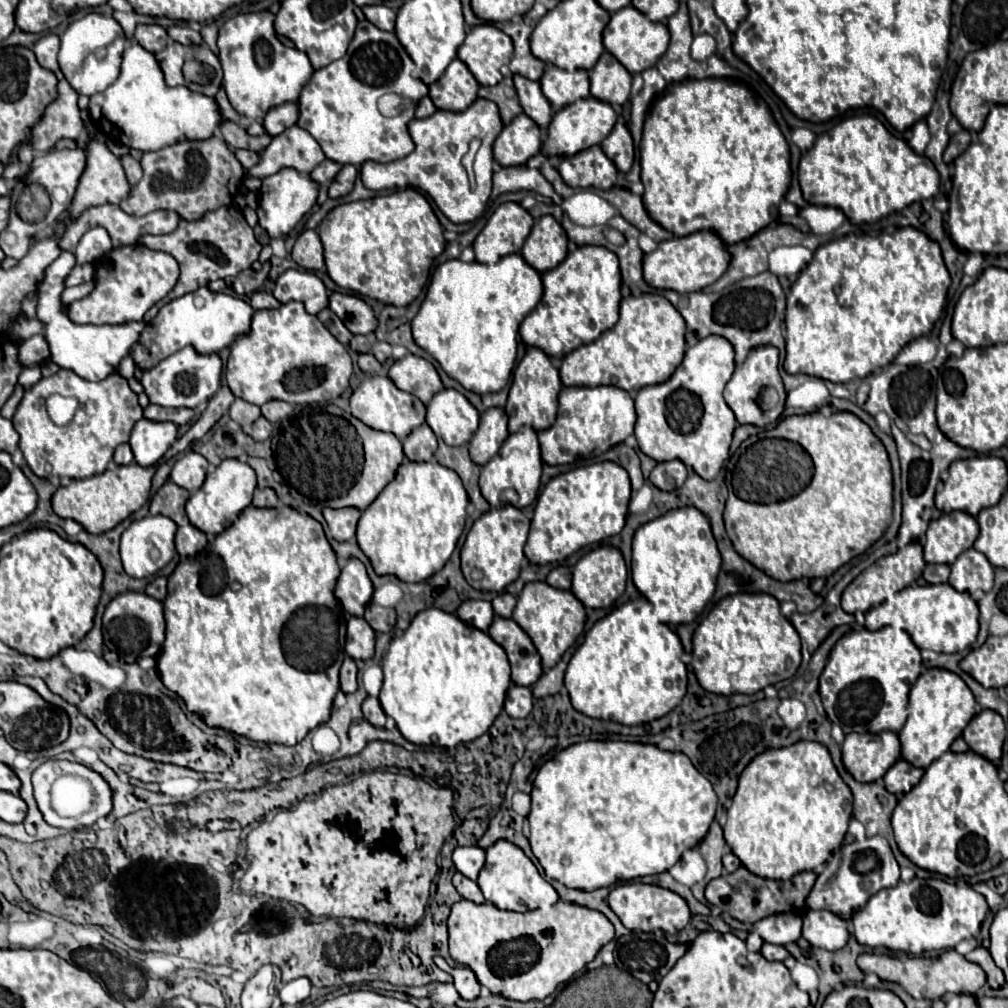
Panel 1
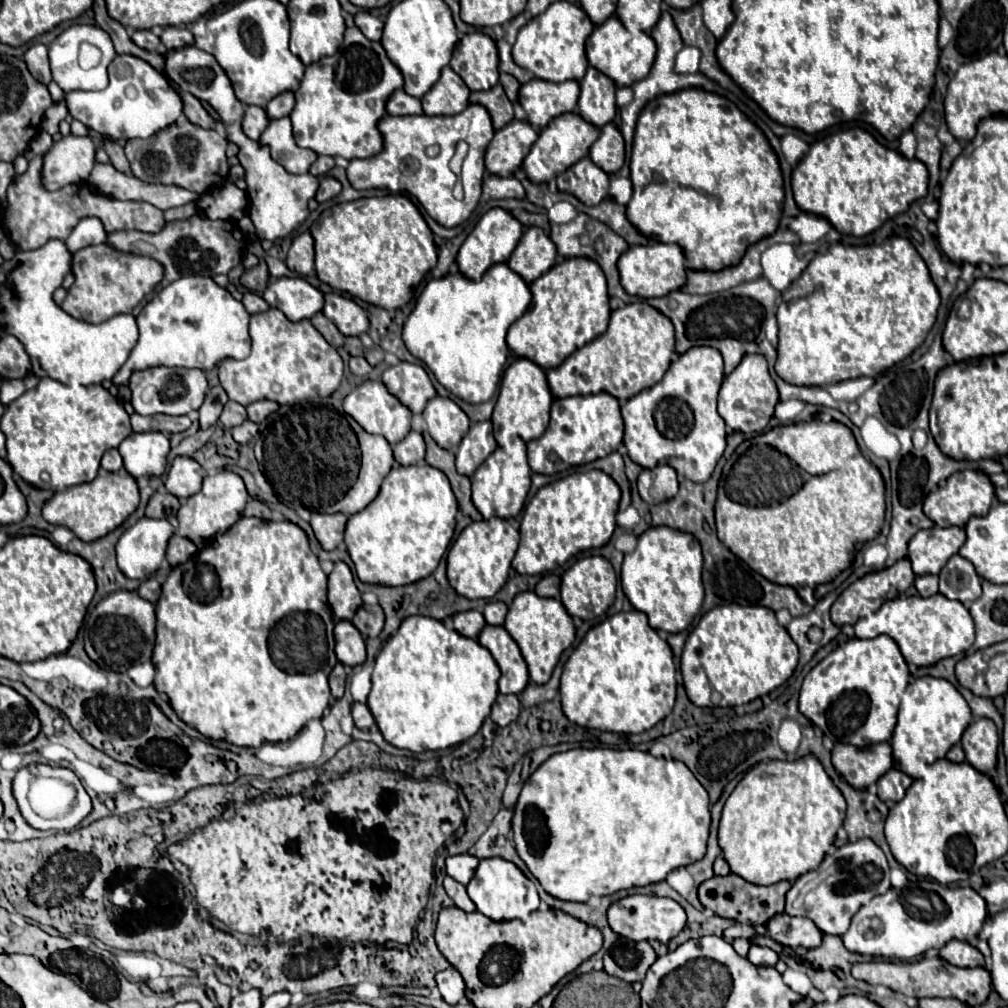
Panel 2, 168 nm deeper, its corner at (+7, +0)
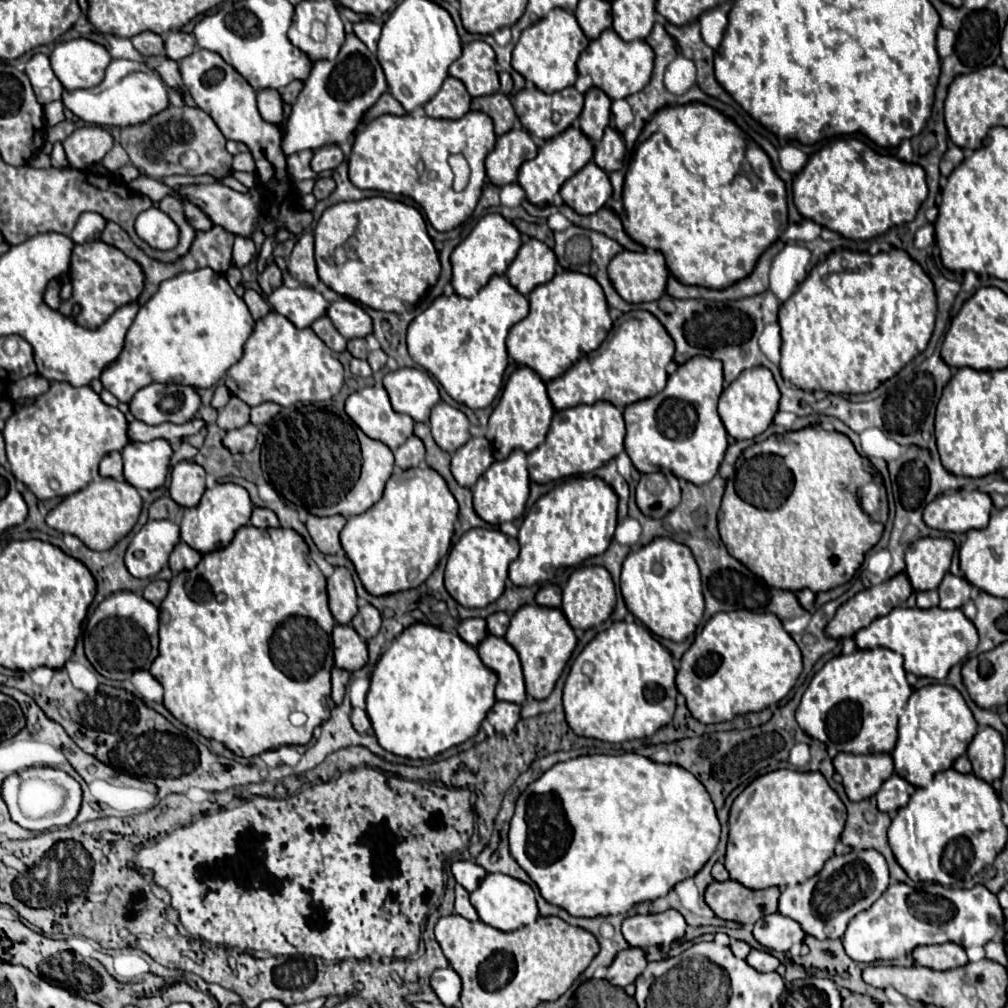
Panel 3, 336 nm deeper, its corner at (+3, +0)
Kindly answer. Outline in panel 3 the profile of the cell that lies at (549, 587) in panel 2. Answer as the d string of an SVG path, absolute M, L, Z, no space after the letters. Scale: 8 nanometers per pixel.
M545 584L537 592L535 602L541 606L549 606L549 608L561 608L561 588L557 584Z

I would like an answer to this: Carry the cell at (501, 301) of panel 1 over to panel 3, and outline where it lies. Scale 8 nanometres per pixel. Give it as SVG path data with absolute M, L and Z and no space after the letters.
M493 276L485 288L479 290L475 298L463 298L459 294L451 296L439 296L433 300L433 304L421 312L407 328L407 348L411 358L421 364L429 374L433 374L439 384L447 390L447 394L469 406L469 408L487 408L493 404L493 400L499 396L503 386L503 374L509 364L505 338L513 324L523 320L529 312L529 300L519 294L505 276Z

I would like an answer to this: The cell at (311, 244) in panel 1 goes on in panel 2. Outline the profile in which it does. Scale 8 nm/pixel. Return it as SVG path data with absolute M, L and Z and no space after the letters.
M309 232L299 234L287 254L285 260L287 268L301 274L301 276L313 276L315 274L315 266L313 266L313 238Z

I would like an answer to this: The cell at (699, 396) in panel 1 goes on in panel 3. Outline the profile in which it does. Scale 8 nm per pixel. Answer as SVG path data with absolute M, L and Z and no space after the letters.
M693 356L667 378L667 386L661 394L625 406L625 452L629 454L633 466L641 474L669 468L677 478L687 482L709 482L717 474L727 450L727 430L717 414L721 390L723 364L715 358Z

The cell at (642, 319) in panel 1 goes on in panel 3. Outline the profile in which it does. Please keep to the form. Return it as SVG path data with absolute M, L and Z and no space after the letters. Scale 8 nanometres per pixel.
M625 312L597 350L585 354L565 374L547 382L549 398L557 410L575 404L593 404L595 400L607 400L623 408L637 400L651 398L665 388L667 364L673 360L673 352L673 338L651 312Z

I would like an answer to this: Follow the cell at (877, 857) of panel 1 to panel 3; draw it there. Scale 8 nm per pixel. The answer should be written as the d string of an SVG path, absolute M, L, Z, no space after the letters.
M851 850L843 856L833 856L823 870L801 884L787 886L779 898L779 914L803 924L809 936L819 940L841 938L853 916L867 910L889 888L889 868L877 850Z

